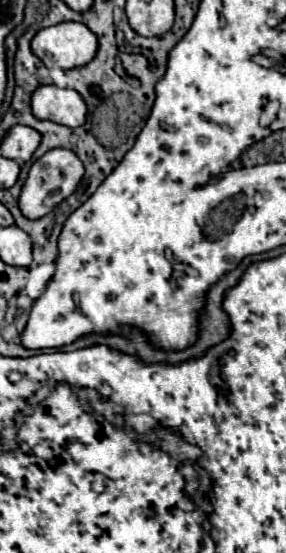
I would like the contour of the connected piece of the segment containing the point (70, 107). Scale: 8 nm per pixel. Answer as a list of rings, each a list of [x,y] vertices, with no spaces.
[[[40,86],[32,94],[32,110],[40,120],[52,120],[68,128],[78,128],[86,122],[86,102],[84,98],[70,88],[58,86]]]

